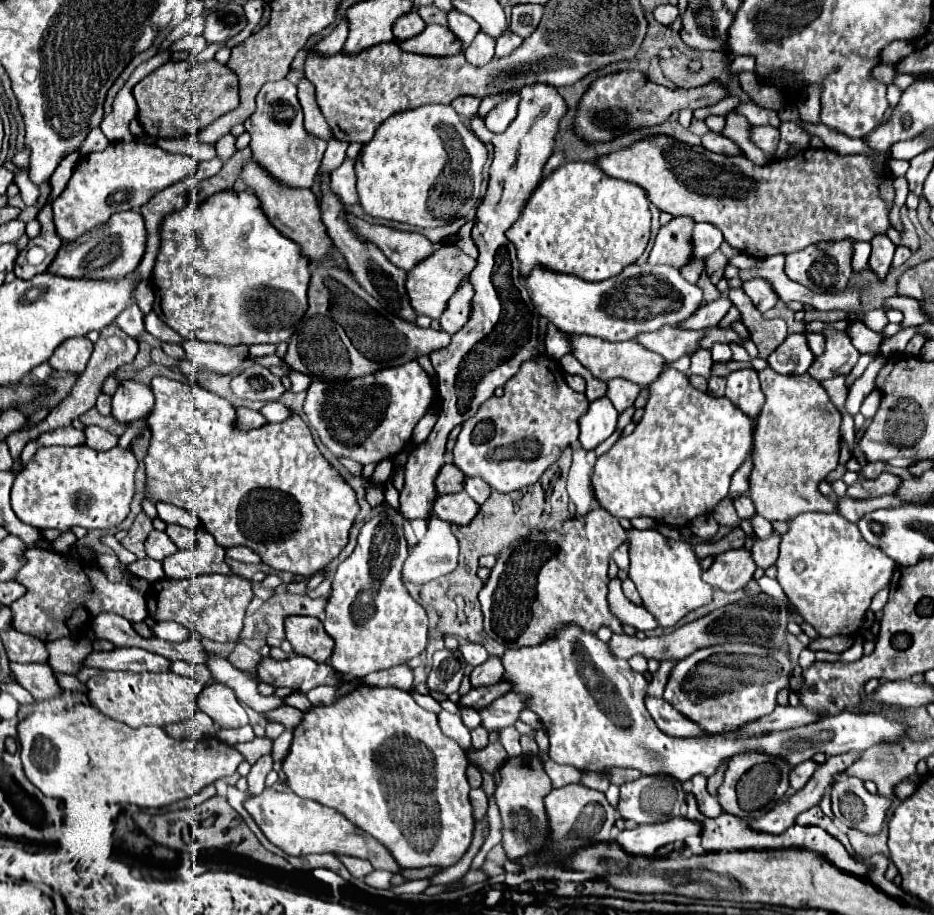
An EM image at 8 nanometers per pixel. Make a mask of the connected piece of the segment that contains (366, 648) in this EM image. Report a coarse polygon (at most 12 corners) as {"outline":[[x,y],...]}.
{"outline":[[402,519],[364,523],[324,609],[330,665],[362,679],[426,649]]}

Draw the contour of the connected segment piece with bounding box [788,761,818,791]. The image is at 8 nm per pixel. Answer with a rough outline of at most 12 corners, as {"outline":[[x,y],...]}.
{"outline":[[814,761],[792,767],[790,787],[800,791],[816,771]]}

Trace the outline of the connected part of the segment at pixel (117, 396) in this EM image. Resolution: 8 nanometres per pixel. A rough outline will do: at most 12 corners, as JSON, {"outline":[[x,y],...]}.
{"outline":[[122,381],[112,397],[112,417],[134,423],[146,417],[150,387]]}

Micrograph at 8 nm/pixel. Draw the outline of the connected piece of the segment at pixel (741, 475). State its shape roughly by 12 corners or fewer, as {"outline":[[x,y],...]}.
{"outline":[[753,443],[746,461],[732,475],[730,495],[750,497]]}

